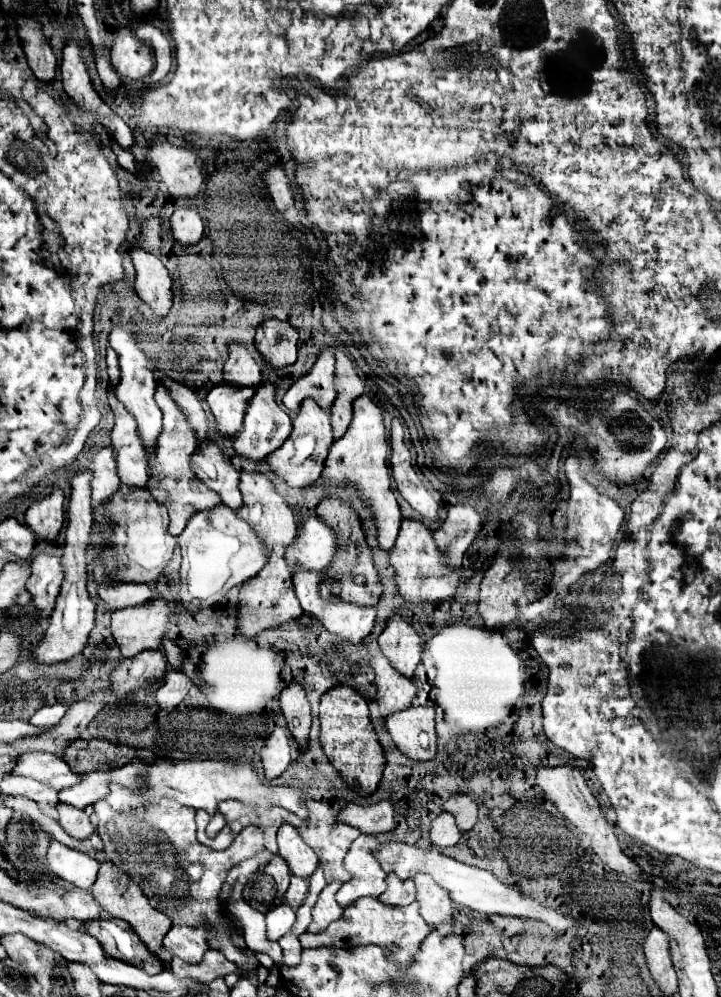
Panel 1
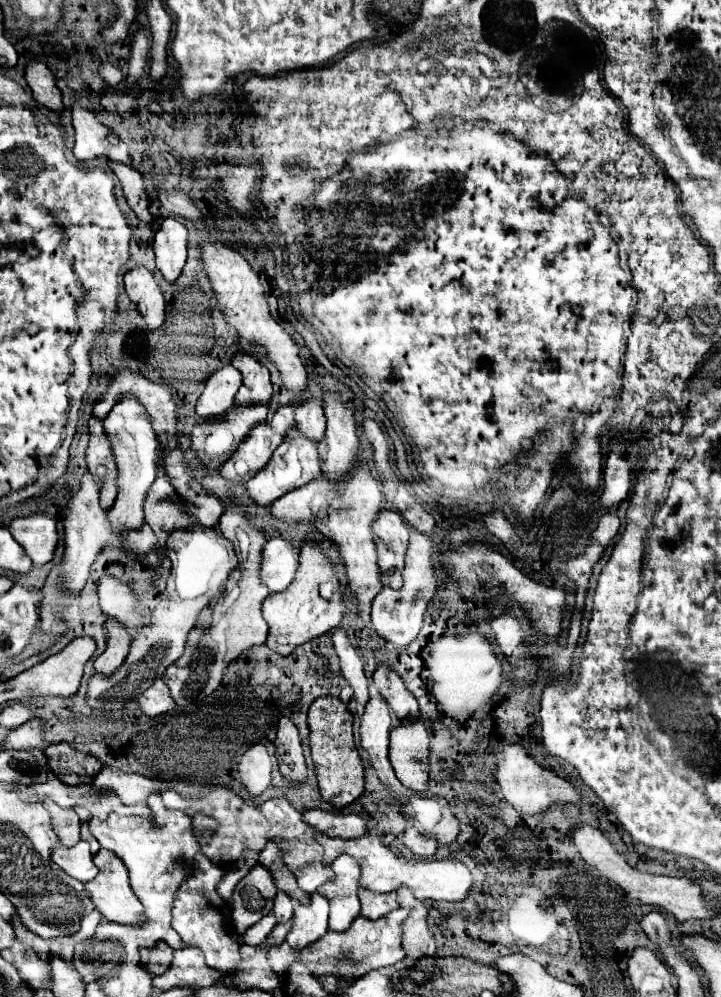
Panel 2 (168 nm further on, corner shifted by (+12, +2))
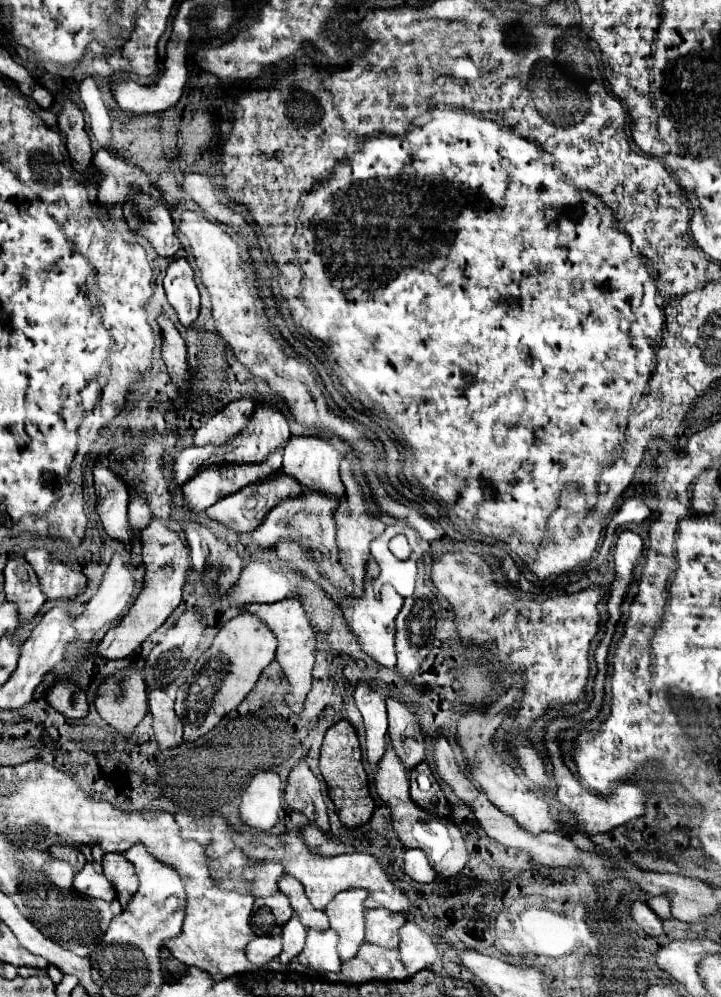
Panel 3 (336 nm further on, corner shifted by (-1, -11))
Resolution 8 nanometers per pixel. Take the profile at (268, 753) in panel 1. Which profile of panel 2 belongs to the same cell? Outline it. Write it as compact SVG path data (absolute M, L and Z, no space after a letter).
M264 743L252 745L238 765L240 783L248 789L252 797L264 793L270 787L270 773L272 773L272 759Z

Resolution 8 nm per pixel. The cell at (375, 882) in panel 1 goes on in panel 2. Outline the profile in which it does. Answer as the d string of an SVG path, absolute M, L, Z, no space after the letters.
M340 855L334 859L332 871L336 873L334 881L324 883L316 891L322 893L330 903L330 929L344 931L360 913L360 865L354 857Z

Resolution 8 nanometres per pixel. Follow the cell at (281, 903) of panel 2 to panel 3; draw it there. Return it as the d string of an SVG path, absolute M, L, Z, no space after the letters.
M293 916L285 926L283 926L283 952L279 956L279 962L283 966L283 970L287 972L293 958L297 958L305 946L305 936L307 936L307 928L297 920L297 916Z

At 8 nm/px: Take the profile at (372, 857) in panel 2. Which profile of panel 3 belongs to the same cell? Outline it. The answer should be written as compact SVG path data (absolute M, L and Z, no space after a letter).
M247 832L235 834L233 842L243 848L243 854L251 860L251 862L277 862L283 866L285 874L297 878L303 888L307 898L311 900L311 904L317 910L325 910L325 906L329 904L329 900L347 888L363 888L367 890L367 898L365 898L365 908L385 908L389 912L405 912L411 908L411 902L407 900L407 896L389 880L385 868L369 854L361 854L361 852L351 852L351 854L339 854L333 858L321 858L321 856L313 856L309 852L309 848L305 848L305 842L299 836L287 838L287 840L279 840L277 836L253 836Z

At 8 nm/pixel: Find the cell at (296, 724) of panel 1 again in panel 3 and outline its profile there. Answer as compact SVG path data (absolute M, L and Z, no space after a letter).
M301 760L291 770L287 778L287 788L285 788L285 800L289 808L305 814L311 824L317 824L317 828L329 834L329 818L327 818L327 808L321 794L321 784L309 770L307 762Z

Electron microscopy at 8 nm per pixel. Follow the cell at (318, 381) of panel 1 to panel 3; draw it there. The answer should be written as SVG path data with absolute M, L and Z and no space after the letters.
M291 438L285 446L285 458L283 458L283 470L287 476L291 476L295 482L303 484L311 492L323 492L325 496L333 500L341 500L345 494L345 488L339 480L339 462L341 456L333 448L331 440L321 440L321 438Z

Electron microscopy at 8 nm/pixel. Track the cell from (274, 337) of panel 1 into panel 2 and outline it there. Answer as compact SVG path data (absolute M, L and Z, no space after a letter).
M238 351L232 361L236 369L240 369L244 377L244 385L240 387L236 395L236 403L268 403L272 395L272 383L270 383L270 373L268 369L250 353Z

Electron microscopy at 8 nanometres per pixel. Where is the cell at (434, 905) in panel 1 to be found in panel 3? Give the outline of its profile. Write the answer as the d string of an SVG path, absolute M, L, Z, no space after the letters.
M405 922L401 928L401 942L399 942L399 958L403 966L407 968L407 974L413 976L419 970L431 970L441 974L441 956L431 942L431 938L415 924L415 922Z

